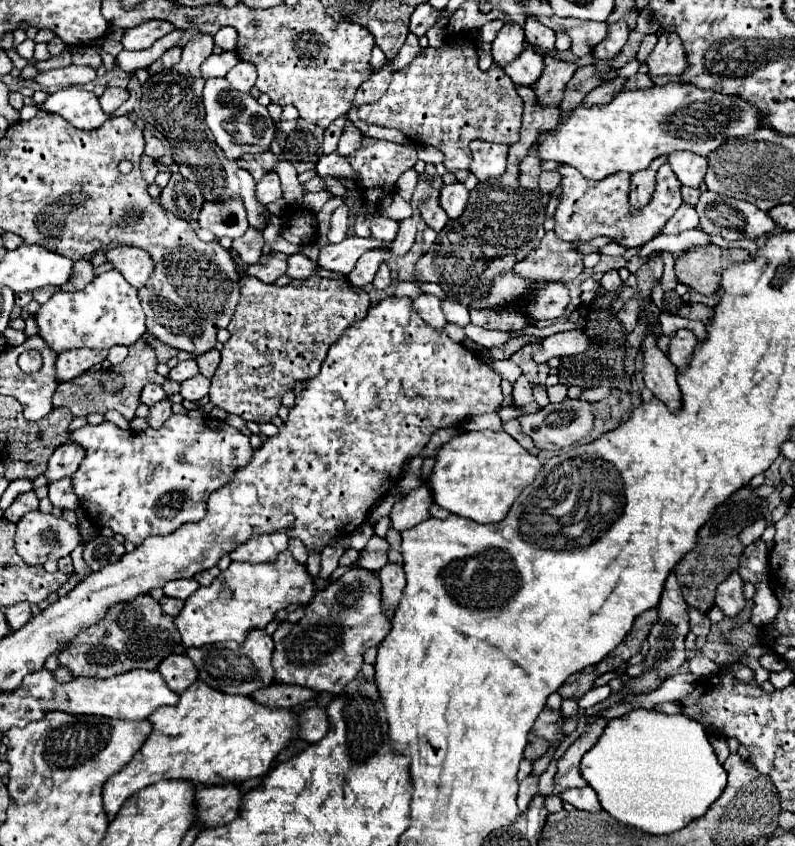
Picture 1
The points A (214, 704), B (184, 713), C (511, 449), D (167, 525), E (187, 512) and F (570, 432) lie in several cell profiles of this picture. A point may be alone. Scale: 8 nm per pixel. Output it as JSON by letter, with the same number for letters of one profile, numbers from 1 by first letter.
{"A":1,"B":1,"C":2,"D":3,"E":3,"F":4}

